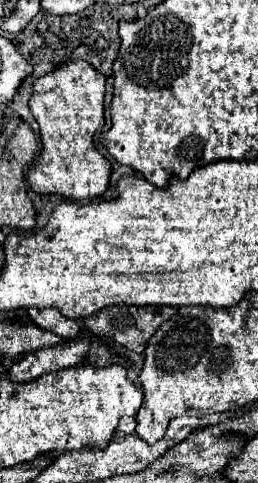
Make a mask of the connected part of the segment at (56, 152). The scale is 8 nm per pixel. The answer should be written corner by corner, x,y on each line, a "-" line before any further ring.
69,62
35,80
29,108
41,128
41,152
29,168
29,186
35,194
59,194
67,200
103,196
111,180
111,162
95,148
93,136
103,128
105,76
89,62

